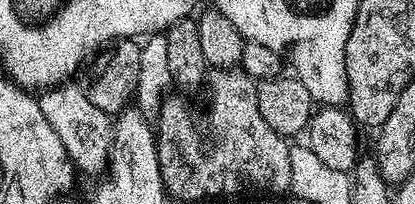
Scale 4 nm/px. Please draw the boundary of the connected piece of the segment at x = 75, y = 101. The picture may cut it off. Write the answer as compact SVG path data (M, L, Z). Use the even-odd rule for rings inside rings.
M74 83L61 84L59 87L45 90L38 99L43 116L49 122L54 133L70 156L73 168L80 174L101 176L108 166L109 153L112 149L111 116L97 109L86 97L81 86Z

